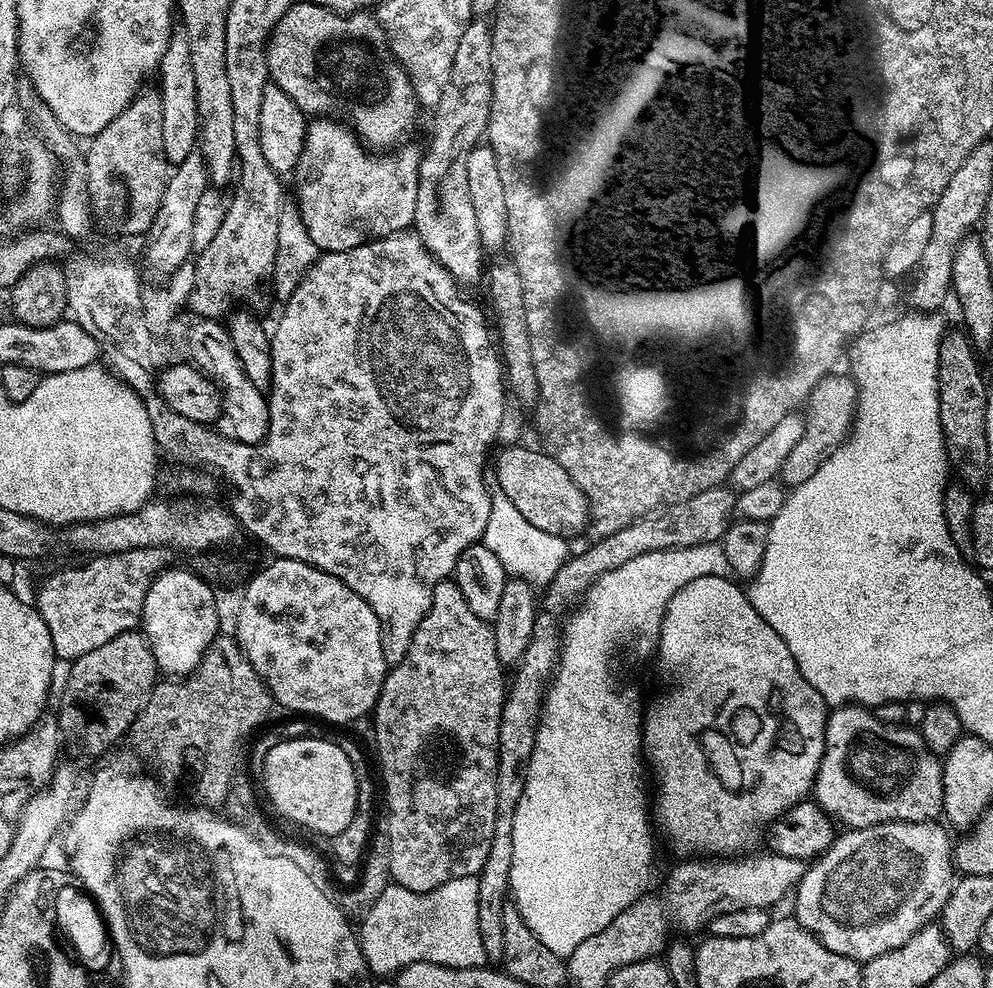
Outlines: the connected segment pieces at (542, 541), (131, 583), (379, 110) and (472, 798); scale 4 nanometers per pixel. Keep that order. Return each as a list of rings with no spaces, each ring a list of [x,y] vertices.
[[[493,483],[489,487],[491,506],[489,521],[481,541],[488,550],[498,557],[507,575],[525,580],[529,584],[542,588],[550,583],[558,569],[569,557],[569,544],[563,537],[546,533],[526,521],[521,513],[514,507],[514,502],[506,497],[502,488]]]
[[[131,548],[109,556],[93,556],[87,561],[89,564],[64,568],[48,577],[36,592],[34,607],[40,611],[42,622],[46,622],[46,630],[50,630],[57,661],[77,660],[82,658],[82,654],[90,654],[90,650],[98,650],[98,646],[110,642],[110,638],[133,631],[144,615],[146,590],[153,588],[161,573],[173,563],[172,556],[174,552],[170,548]]]
[[[294,2],[268,36],[266,62],[271,83],[277,84],[305,117],[343,122],[365,149],[399,149],[416,128],[418,105],[410,78],[389,50],[386,34],[371,11],[331,12],[314,2]]]
[[[455,579],[440,580],[438,586],[434,586],[434,598],[430,602],[430,610],[426,614],[426,618],[422,618],[418,630],[414,630],[414,638],[410,642],[410,650],[406,654],[406,658],[402,658],[402,662],[398,662],[389,667],[388,677],[384,680],[384,685],[380,691],[379,698],[376,699],[376,707],[374,709],[374,717],[376,716],[376,756],[380,759],[380,772],[384,775],[382,800],[384,796],[385,802],[388,803],[388,833],[386,833],[386,839],[388,842],[388,857],[390,858],[390,874],[392,875],[392,880],[402,885],[406,890],[433,892],[438,886],[442,886],[454,878],[466,878],[467,876],[479,877],[480,873],[484,871],[486,854],[490,854],[490,846],[494,838],[494,826],[496,825],[496,771],[498,770],[498,754],[500,753],[498,730],[500,729],[500,715],[504,709],[504,697],[506,695],[506,676],[504,680],[504,672],[506,672],[505,665],[501,664],[498,658],[498,649],[494,646],[494,634],[492,633],[491,623],[482,618],[478,618],[478,614],[474,614],[474,610],[470,610],[470,605],[466,603],[466,598],[462,594],[462,590],[456,585]]]

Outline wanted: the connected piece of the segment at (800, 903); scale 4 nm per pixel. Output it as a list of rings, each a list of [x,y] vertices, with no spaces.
[[[892,822],[890,824],[875,824],[869,828],[841,831],[837,835],[836,841],[824,851],[824,855],[807,865],[804,876],[800,883],[796,885],[794,889],[794,897],[796,896],[794,919],[814,938],[818,938],[818,942],[822,942],[822,946],[826,946],[826,950],[834,950],[834,954],[842,954],[846,958],[857,962],[867,962],[886,954],[890,950],[898,950],[898,946],[910,942],[910,938],[914,938],[914,934],[921,932],[926,925],[933,923],[939,917],[941,910],[946,906],[946,902],[954,890],[958,873],[956,865],[952,863],[954,840],[953,837],[948,837],[947,831],[949,832],[949,829],[940,822],[926,824],[922,822]]]

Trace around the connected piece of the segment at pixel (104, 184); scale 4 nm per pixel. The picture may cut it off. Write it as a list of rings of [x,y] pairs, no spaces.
[[[141,90],[128,103],[126,110],[96,136],[87,141],[84,153],[86,160],[86,186],[89,188],[89,206],[95,227],[108,232],[121,232],[124,236],[143,237],[158,214],[164,187],[170,175],[170,165],[162,150],[162,98],[159,91]]]

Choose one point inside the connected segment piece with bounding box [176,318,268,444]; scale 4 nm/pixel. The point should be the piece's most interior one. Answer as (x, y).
(246, 408)

